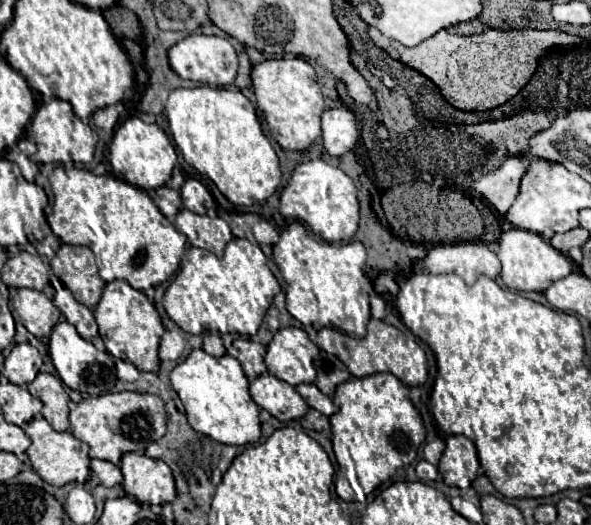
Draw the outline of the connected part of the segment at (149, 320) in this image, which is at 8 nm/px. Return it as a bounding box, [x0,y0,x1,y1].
[93,281,165,371]

